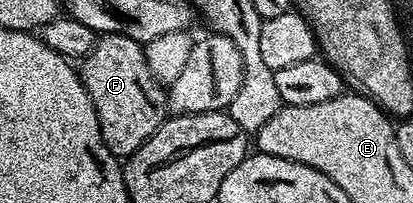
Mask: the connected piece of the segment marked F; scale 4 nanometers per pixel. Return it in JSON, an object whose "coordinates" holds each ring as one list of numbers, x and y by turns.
{"coordinates":[[103,34,95,41,94,51,81,63,80,73,88,96,92,96,104,144,115,158,129,158,166,121,168,94,148,68,143,43,123,34]]}

